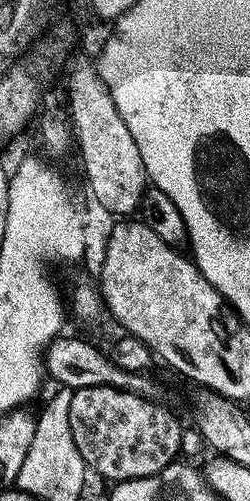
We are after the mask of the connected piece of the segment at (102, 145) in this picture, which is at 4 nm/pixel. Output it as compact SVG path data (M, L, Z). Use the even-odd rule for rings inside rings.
M80 66L72 75L68 78L68 98L72 101L72 122L71 127L74 129L74 142L80 145L80 158L84 161L84 174L88 177L88 186L92 189L92 198L105 210L108 214L128 214L124 216L132 216L132 214L141 209L144 205L144 199L150 189L150 179L146 168L144 167L144 161L142 160L142 152L138 152L138 144L134 144L134 136L130 136L130 128L126 128L126 120L122 120L122 116L118 112L118 108L114 104L114 100L110 96L110 92L106 88L106 84L100 79L100 74L91 66Z

